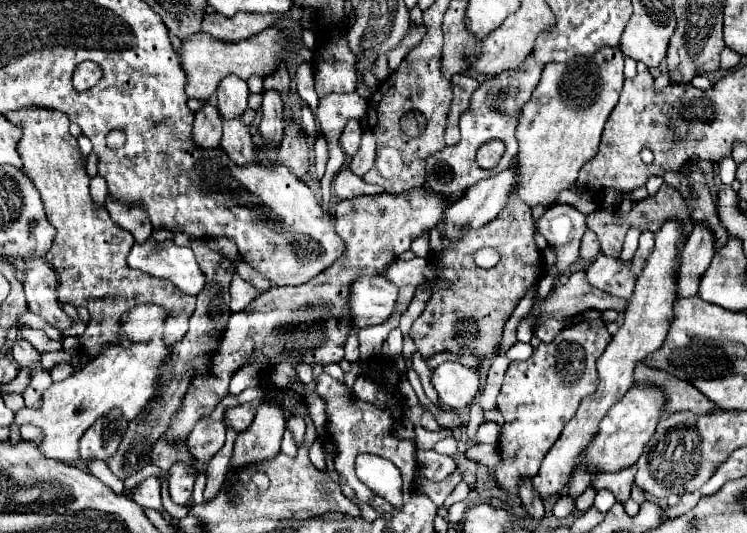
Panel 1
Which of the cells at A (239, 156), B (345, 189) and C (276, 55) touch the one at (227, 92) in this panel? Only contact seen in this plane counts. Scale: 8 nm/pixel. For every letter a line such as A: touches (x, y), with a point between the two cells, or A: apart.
A: touches (231, 119)
B: apart
C: touches (225, 78)

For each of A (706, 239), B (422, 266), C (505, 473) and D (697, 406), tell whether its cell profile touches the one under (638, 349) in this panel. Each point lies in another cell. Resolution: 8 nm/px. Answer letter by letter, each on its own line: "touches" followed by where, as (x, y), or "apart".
A: touches (679, 254)
B: apart
C: touches (579, 405)
D: touches (634, 370)

